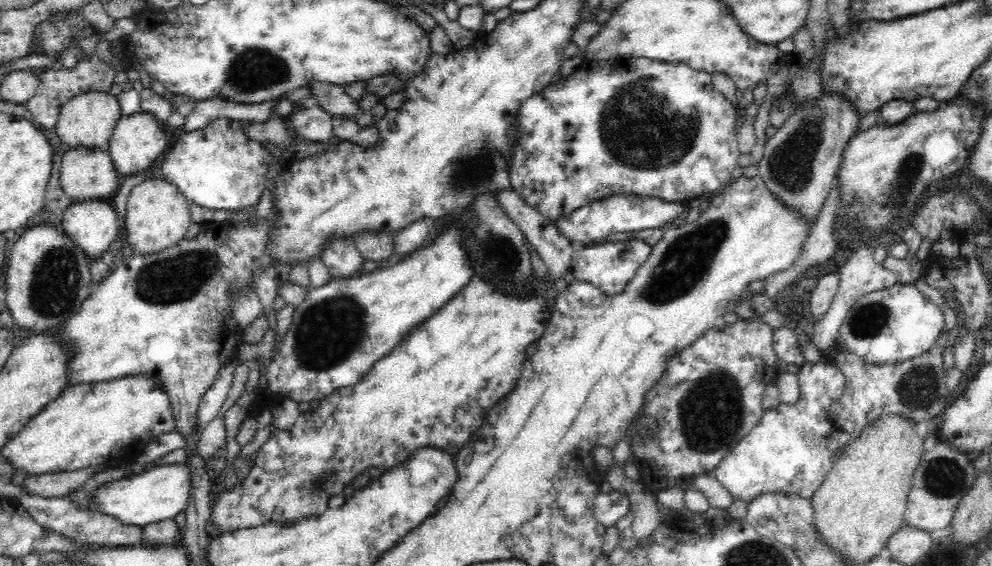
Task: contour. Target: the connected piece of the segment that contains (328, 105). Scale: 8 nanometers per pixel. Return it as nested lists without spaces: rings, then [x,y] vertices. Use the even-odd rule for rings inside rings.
[[[315,81],[308,84],[310,99],[332,117],[338,114],[351,116],[362,128],[376,124],[370,111],[359,109],[359,102],[350,97],[344,85]]]

